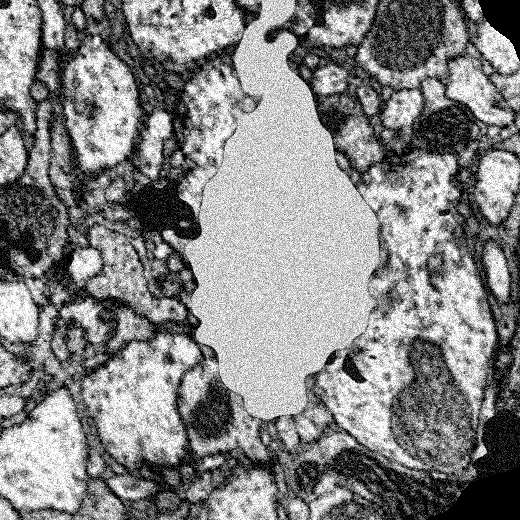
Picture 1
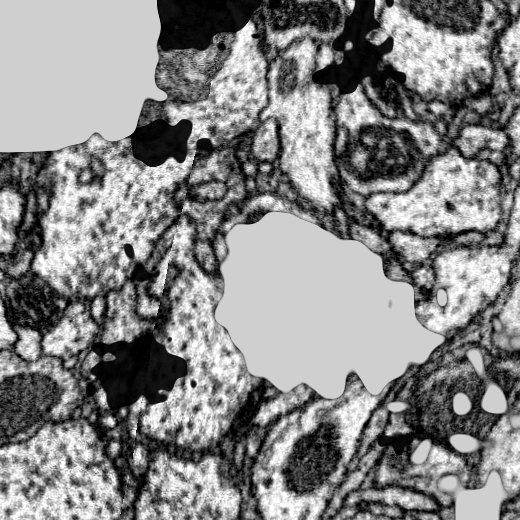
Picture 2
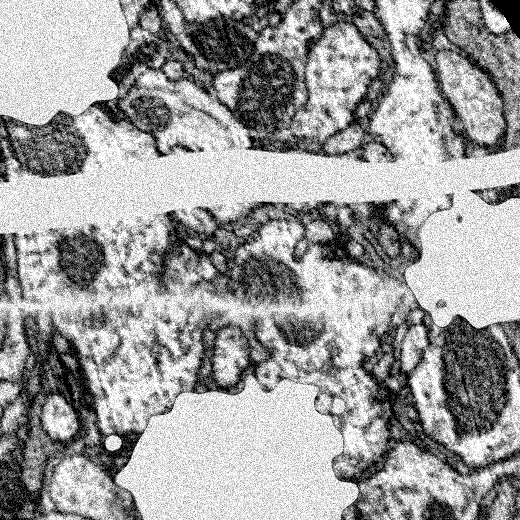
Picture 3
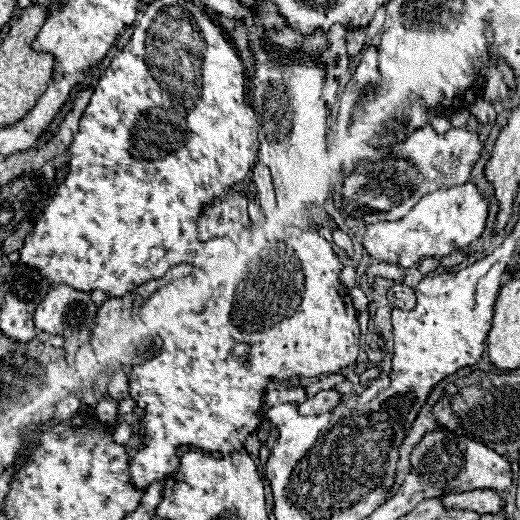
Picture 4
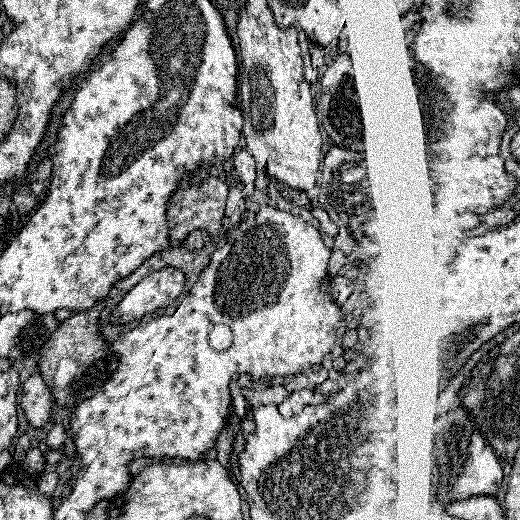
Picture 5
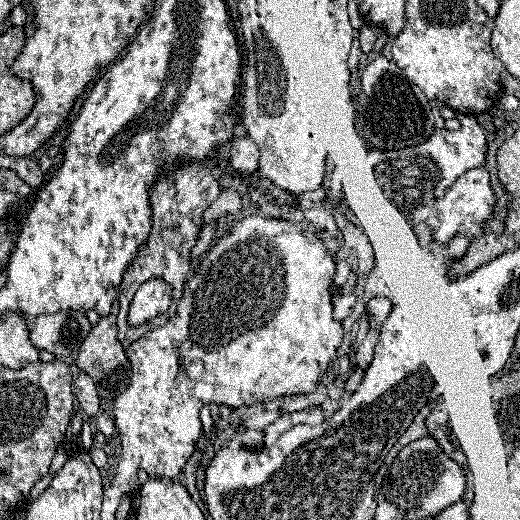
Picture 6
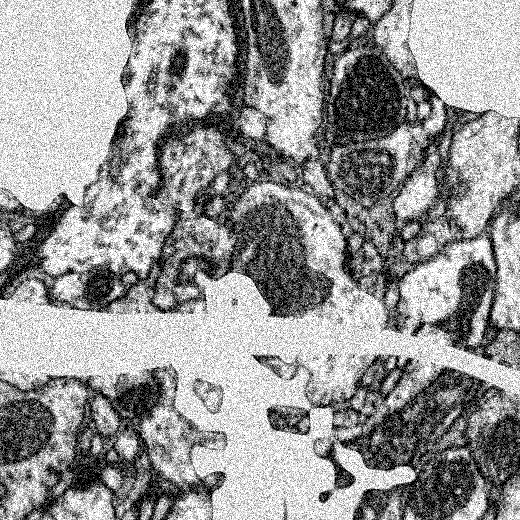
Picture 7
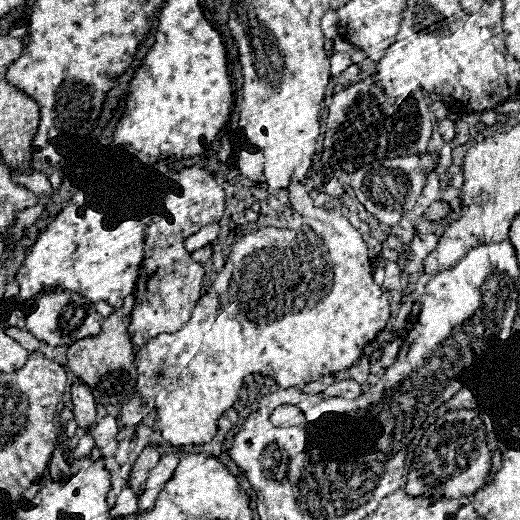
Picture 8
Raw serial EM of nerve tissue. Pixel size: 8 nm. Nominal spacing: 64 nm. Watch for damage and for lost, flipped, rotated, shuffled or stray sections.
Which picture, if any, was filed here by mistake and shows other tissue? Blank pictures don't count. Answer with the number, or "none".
none

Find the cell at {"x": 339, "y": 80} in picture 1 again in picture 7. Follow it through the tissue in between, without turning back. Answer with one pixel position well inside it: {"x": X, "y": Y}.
{"x": 127, "y": 446}

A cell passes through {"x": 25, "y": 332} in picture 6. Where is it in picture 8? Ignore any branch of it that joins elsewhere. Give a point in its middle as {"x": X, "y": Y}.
{"x": 7, "y": 356}

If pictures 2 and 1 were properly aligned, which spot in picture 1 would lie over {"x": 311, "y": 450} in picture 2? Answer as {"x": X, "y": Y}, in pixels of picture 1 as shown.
{"x": 97, "y": 117}

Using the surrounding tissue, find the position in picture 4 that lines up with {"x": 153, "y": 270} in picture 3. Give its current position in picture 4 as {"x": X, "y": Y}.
{"x": 213, "y": 195}

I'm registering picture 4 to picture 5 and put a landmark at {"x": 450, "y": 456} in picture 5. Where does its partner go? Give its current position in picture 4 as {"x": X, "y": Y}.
{"x": 452, "y": 455}

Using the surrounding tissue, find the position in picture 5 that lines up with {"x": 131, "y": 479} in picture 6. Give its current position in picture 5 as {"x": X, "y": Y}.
{"x": 113, "y": 474}

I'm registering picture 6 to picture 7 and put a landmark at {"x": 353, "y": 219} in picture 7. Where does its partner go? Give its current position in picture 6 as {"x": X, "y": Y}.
{"x": 350, "y": 248}

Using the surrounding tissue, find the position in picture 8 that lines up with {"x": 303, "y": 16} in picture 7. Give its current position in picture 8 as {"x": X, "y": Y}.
{"x": 304, "y": 46}

